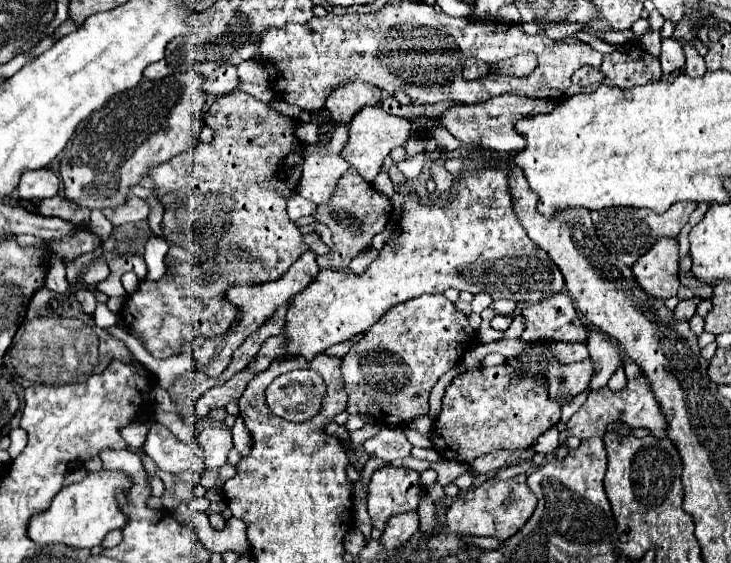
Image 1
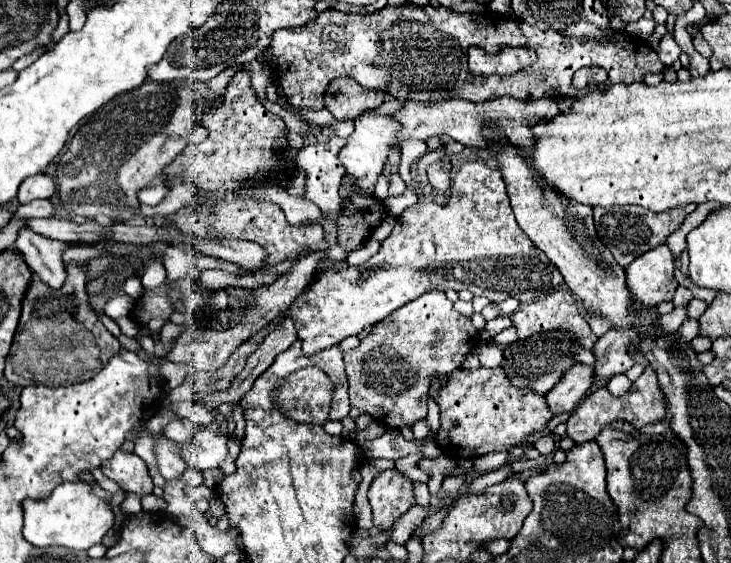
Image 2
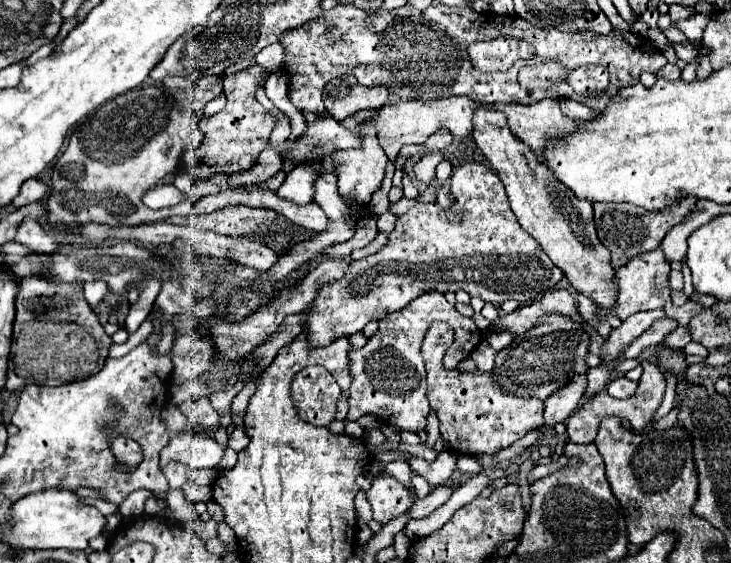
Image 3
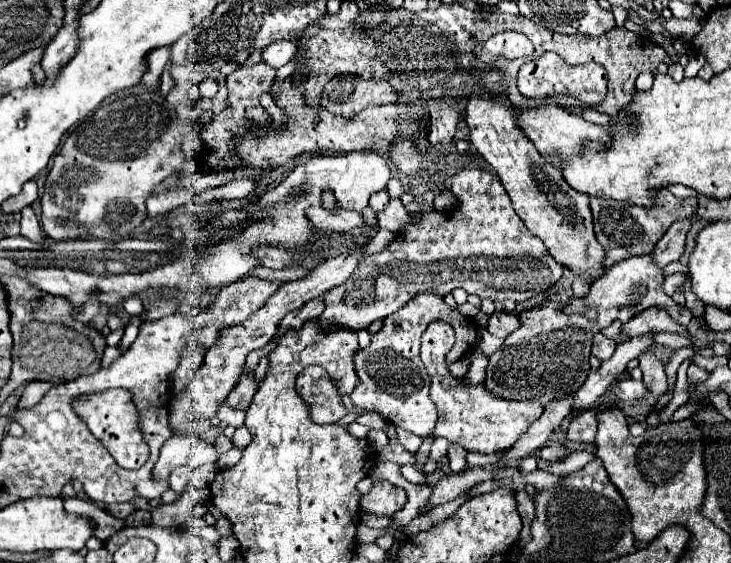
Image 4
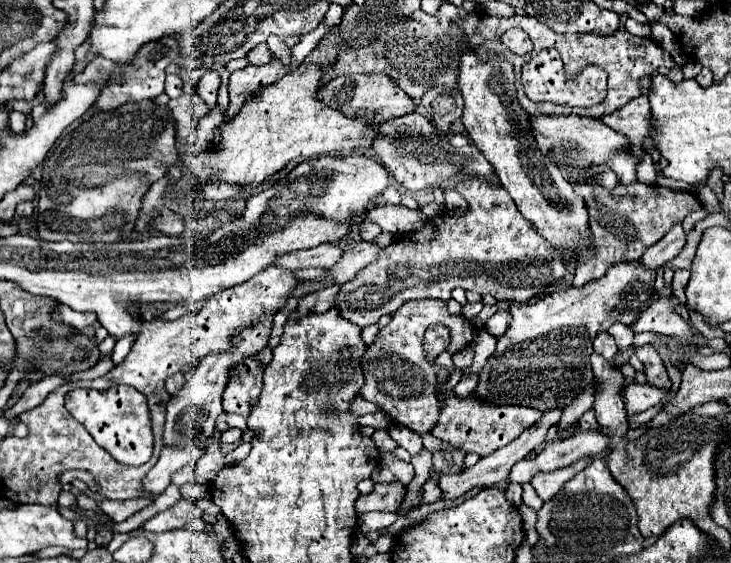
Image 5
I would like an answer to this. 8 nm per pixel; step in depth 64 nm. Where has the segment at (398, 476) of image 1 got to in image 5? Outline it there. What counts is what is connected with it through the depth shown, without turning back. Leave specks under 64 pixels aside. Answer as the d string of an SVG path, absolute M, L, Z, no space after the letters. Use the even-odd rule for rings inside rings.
M400 482L392 484L376 484L374 490L366 496L360 496L356 500L356 512L398 512L402 500L406 496L406 486Z

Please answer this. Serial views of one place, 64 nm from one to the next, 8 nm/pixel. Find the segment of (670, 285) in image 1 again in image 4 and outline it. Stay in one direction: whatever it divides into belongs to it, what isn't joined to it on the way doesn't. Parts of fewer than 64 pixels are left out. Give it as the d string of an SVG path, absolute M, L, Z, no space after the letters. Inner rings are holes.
M636 256L622 260L608 268L596 284L592 284L586 298L572 298L568 306L546 302L542 308L528 310L520 316L522 326L512 332L504 346L490 356L484 386L506 400L536 400L546 406L550 400L564 398L576 392L590 370L590 336L614 320L626 322L632 314L646 308L664 308L672 319L687 326L692 314L685 306L678 305L662 290L664 270L658 268L652 256Z

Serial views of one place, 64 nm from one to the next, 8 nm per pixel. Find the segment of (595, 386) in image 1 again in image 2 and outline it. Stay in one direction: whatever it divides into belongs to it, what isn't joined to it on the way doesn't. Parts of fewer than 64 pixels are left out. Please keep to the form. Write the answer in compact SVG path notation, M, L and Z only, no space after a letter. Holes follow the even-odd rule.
M630 328L624 330L608 330L604 336L600 336L592 348L592 354L596 358L594 364L594 378L596 384L616 376L624 374L634 362L632 358L624 358L626 348L636 340L636 332Z

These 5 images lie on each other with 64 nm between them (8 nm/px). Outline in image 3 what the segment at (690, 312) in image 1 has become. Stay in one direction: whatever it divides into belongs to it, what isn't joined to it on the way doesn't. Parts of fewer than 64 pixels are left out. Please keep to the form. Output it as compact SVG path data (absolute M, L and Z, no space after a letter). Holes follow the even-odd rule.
M664 316L664 318L656 320L656 324L654 324L652 328L648 328L648 332L644 332L642 336L638 336L638 338L626 348L624 356L626 356L626 358L638 358L642 350L646 350L646 348L650 348L650 346L658 346L658 344L660 344L672 330L676 330L676 328L678 328L678 322L676 322L674 318Z

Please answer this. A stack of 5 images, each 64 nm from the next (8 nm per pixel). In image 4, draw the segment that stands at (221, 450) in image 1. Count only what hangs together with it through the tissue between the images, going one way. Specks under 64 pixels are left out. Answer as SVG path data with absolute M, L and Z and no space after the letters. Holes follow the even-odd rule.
M172 436L162 446L160 458L154 466L154 474L158 480L166 480L168 474L182 464L192 468L212 464L218 460L218 452L212 442L206 442L196 436Z

